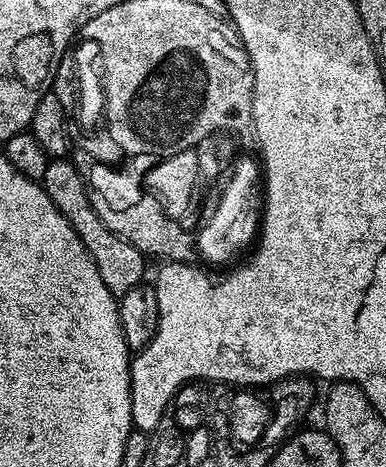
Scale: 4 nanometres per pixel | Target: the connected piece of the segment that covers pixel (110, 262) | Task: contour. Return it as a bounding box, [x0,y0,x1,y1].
[41,159,149,295]

